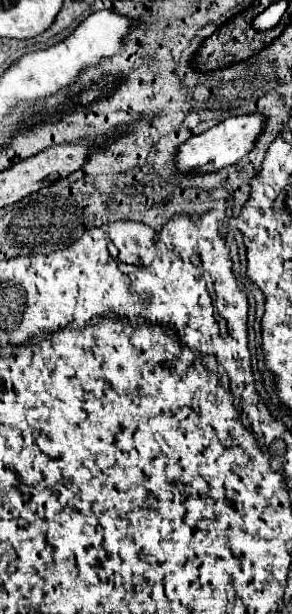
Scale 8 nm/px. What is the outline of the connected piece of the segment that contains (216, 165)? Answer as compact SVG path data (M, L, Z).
M251 113L241 117L229 117L225 119L225 125L215 125L213 129L191 137L185 145L181 145L175 161L181 171L195 171L195 173L209 173L219 171L223 167L229 167L237 163L241 157L245 157L249 151L253 151L257 137L265 129L265 115Z

